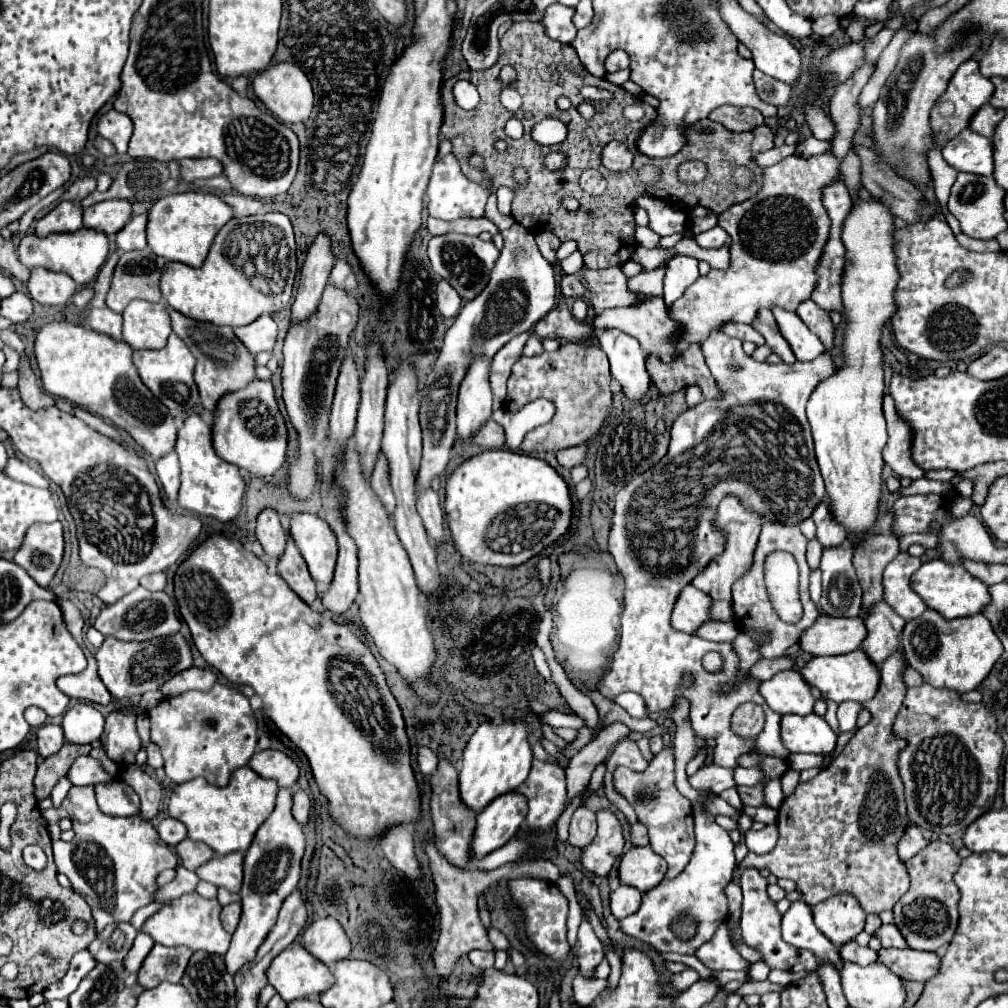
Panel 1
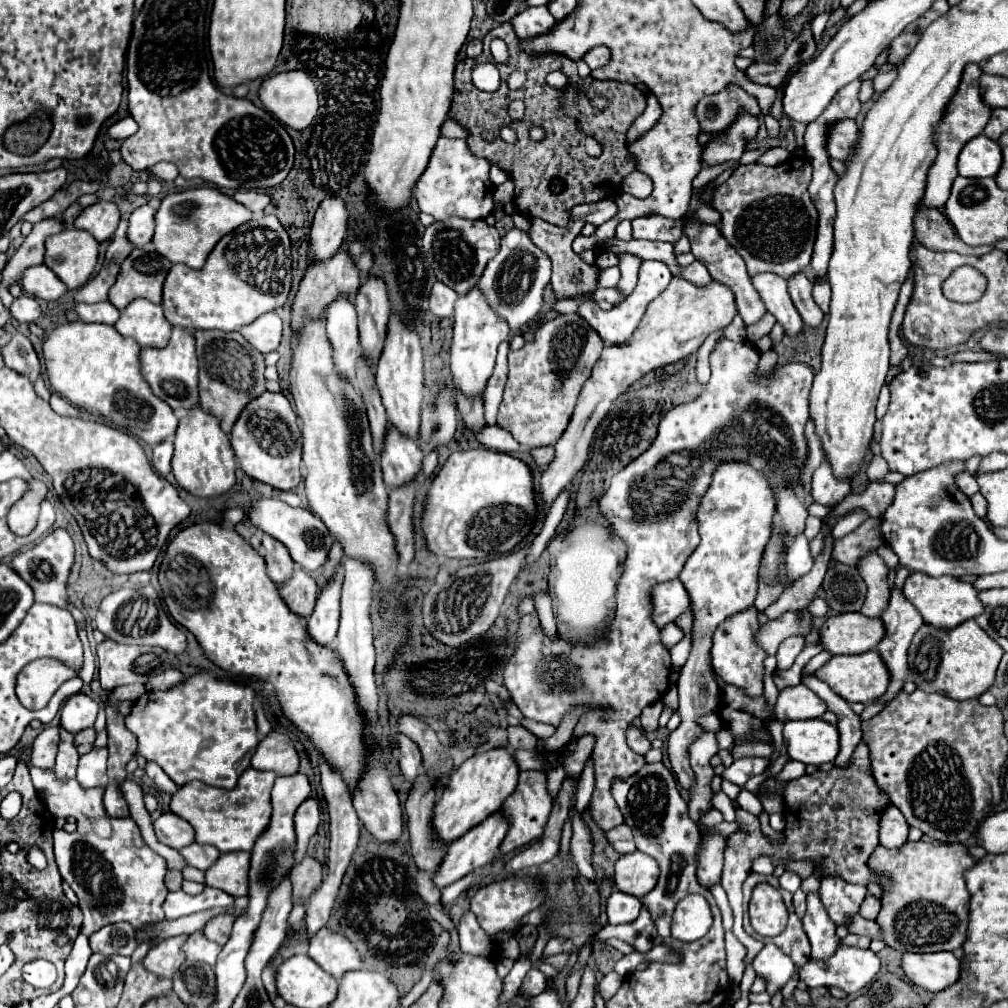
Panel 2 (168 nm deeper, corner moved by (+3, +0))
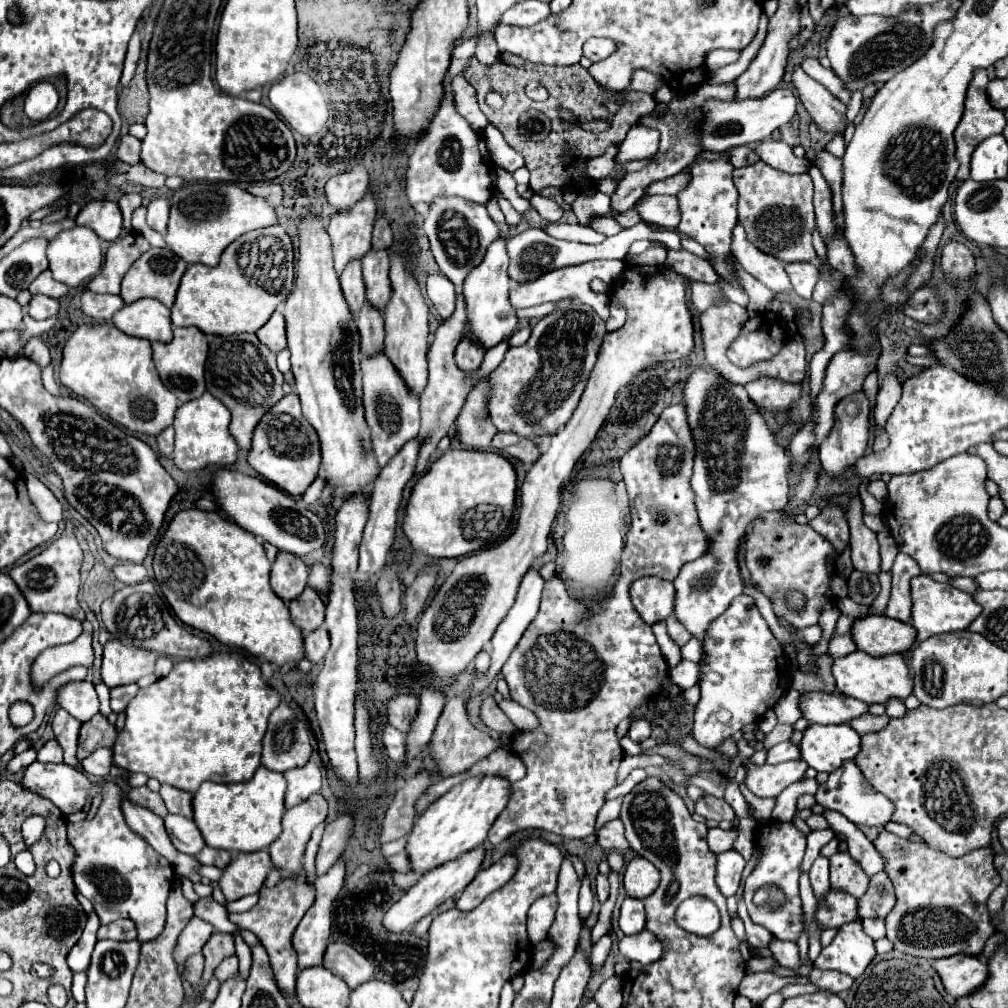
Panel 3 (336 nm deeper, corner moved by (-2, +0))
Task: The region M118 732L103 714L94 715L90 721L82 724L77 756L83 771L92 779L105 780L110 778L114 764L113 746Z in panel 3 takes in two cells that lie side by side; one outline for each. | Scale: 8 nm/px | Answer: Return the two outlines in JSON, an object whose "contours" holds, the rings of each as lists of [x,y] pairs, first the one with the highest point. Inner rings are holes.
{"contours":[[[[103,714],[94,715],[90,721],[82,724],[77,756],[79,760],[83,760],[93,753],[96,749],[112,748],[115,744],[118,732]]],[[[113,747],[96,749],[87,758],[80,760],[80,764],[83,766],[83,771],[92,779],[109,779],[109,773],[114,764]]]]}

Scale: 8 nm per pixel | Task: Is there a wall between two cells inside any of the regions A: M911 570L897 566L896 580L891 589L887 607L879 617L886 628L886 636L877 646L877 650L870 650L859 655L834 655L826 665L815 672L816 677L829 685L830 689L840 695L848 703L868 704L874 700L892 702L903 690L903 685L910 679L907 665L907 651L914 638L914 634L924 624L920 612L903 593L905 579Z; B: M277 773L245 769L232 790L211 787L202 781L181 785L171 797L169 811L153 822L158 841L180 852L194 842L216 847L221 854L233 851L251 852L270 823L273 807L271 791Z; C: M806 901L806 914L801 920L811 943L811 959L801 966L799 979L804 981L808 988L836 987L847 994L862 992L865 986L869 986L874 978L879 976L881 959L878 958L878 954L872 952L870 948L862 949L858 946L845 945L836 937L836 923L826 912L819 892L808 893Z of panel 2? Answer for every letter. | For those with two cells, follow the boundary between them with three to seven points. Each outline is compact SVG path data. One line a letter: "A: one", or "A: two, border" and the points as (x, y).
A: two, border (877, 650), (889, 673), (888, 686), (885, 693), (879, 699)
B: two, border (169, 811), (171, 810), (181, 816), (191, 826), (195, 841)
C: two, border (840, 941), (829, 956), (811, 958)

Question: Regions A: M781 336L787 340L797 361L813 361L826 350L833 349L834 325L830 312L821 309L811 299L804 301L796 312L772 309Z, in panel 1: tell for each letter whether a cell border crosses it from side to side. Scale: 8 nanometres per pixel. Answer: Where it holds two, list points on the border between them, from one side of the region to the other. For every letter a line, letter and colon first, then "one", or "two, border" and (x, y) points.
A: two, border (796, 312), (798, 318), (826, 349)

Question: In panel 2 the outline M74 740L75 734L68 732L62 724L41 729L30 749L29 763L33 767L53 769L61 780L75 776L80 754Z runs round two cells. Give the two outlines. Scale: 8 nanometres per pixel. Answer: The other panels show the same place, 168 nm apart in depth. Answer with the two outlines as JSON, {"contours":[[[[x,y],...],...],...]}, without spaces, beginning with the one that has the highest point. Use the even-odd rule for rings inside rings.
{"contours":[[[[62,724],[57,729],[59,729],[60,742],[53,771],[63,780],[77,774],[80,754],[74,746],[75,734],[68,732]]],[[[46,727],[38,731],[30,749],[29,763],[41,769],[53,769],[60,742],[59,729]]]]}

